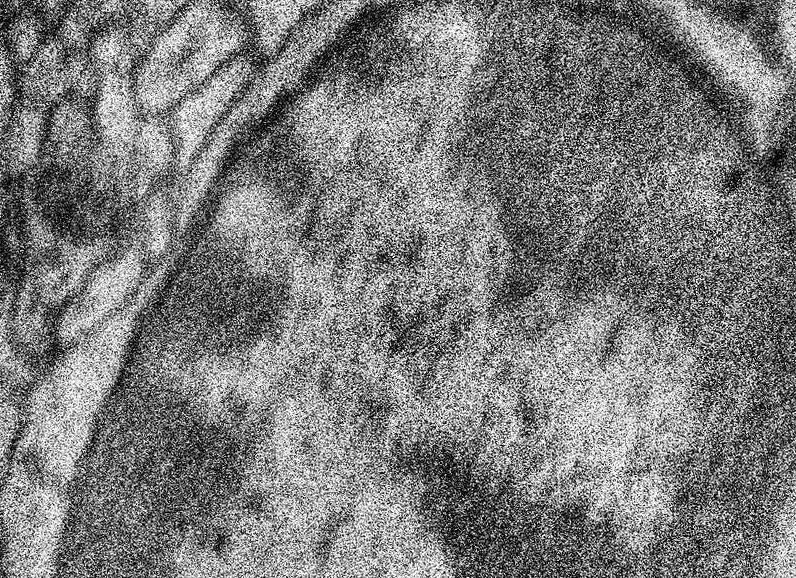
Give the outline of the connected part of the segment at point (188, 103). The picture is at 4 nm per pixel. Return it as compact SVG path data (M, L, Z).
M245 58L237 59L226 68L214 70L202 86L198 86L178 106L172 109L170 113L170 127L174 134L174 158L175 167L180 170L186 170L194 162L194 158L200 157L202 150L208 145L208 139L215 133L218 122L226 114L226 110L232 109L239 101L240 97L245 95L248 90L248 84L252 81L254 75L254 64Z

